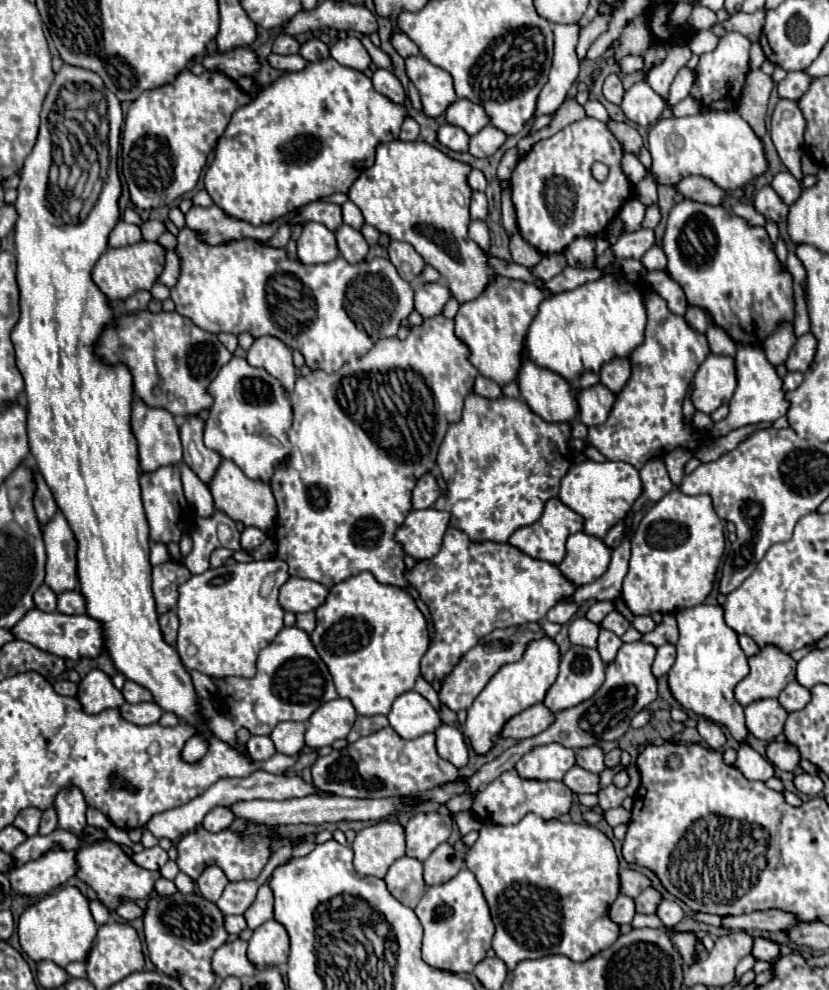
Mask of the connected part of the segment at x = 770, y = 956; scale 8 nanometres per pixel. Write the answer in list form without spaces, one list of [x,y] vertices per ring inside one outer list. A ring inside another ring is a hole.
[[[756,937],[754,939],[754,949],[752,949],[752,955],[754,959],[758,961],[770,961],[774,963],[780,955],[780,947],[768,939],[762,939],[762,937]]]

